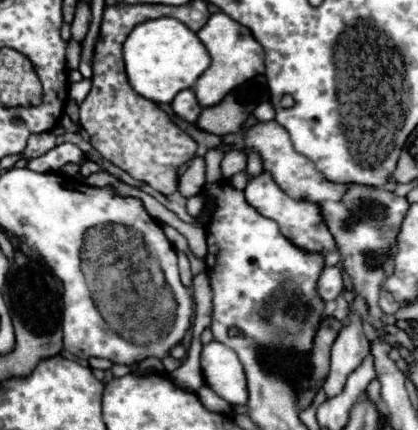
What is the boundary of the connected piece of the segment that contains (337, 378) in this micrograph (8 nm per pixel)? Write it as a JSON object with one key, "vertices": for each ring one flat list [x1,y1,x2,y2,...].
{"vertices":[[355,295,355,301,349,303,349,325,345,325,331,349,331,371,323,385,327,397,335,397,341,393,345,379,351,371,355,371,363,357,369,353,369,341,363,335,361,323,369,317,369,307,361,295]]}

